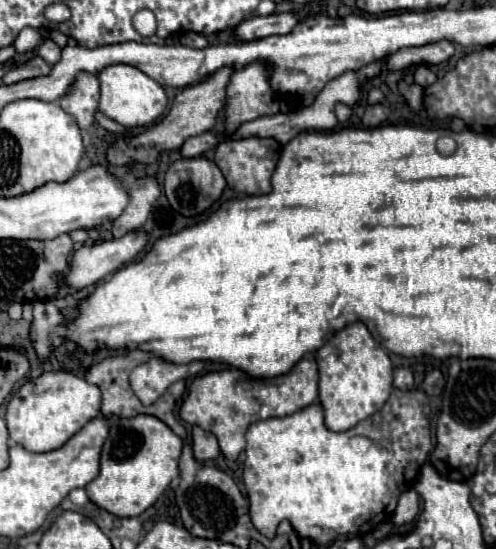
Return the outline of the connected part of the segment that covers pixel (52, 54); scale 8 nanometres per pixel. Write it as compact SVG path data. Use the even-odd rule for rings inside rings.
M45 39L41 45L39 45L39 51L37 51L39 57L43 57L47 63L57 63L59 61L59 55L61 55L61 49L57 47L57 43L53 39Z

